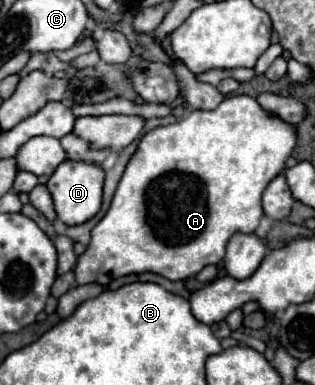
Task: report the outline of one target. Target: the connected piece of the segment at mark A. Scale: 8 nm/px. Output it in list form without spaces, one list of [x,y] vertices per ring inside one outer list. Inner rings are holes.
[[[247,95],[227,97],[217,109],[191,111],[191,115],[173,125],[153,129],[141,139],[139,149],[131,157],[109,211],[93,227],[91,243],[87,251],[79,255],[73,269],[73,285],[91,283],[93,271],[103,271],[109,279],[151,271],[169,281],[183,281],[207,265],[217,265],[225,255],[231,235],[253,233],[259,227],[263,217],[263,189],[283,171],[293,147],[295,129],[263,111],[259,103]]]

